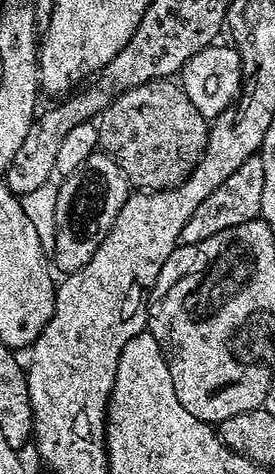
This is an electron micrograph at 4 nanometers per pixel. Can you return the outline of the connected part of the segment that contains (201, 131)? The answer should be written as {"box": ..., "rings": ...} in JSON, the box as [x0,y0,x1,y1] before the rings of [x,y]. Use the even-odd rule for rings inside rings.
{"box":[96,78,210,193],"rings":[[[172,78],[153,79],[150,83],[143,83],[120,92],[101,112],[96,124],[100,150],[112,155],[114,161],[123,169],[123,173],[129,177],[130,184],[145,193],[172,191],[174,187],[180,186],[199,166],[209,147],[210,120],[204,119],[199,109],[191,105],[184,87],[178,85]]]}

